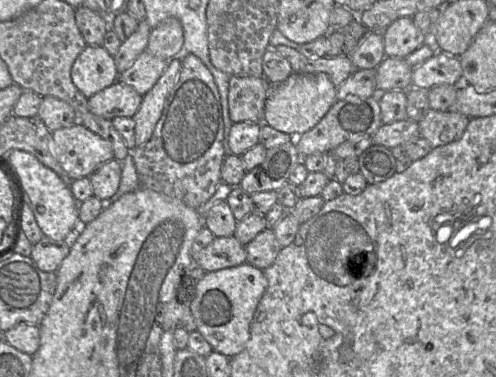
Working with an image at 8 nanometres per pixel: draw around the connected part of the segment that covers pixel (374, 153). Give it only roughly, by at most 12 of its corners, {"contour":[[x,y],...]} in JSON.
{"contour":[[371,145],[358,156],[368,184],[396,173],[391,150]]}

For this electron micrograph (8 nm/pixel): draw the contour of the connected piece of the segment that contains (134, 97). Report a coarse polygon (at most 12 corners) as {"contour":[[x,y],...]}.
{"contour":[[117,80],[88,98],[94,115],[133,118],[143,96]]}

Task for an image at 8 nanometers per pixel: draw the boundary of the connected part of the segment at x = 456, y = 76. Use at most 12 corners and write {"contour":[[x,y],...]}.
{"contour":[[437,51],[412,71],[412,87],[463,84],[458,56]]}

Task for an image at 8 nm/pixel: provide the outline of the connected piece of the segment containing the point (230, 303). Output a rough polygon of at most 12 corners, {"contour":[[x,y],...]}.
{"contour":[[248,262],[206,272],[189,305],[231,359],[250,338],[267,286]]}

